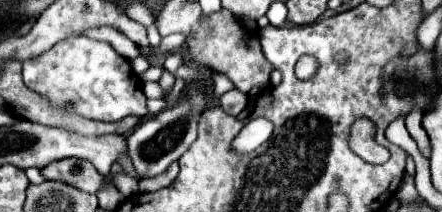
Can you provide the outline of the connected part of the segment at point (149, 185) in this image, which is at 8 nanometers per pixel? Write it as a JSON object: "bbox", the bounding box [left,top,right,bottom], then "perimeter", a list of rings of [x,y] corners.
{"bbox":[139,162,179,193],"perimeter":[[[173,162],[165,172],[152,178],[141,179],[139,189],[141,193],[154,192],[161,188],[169,186],[179,173],[178,162]]]}

